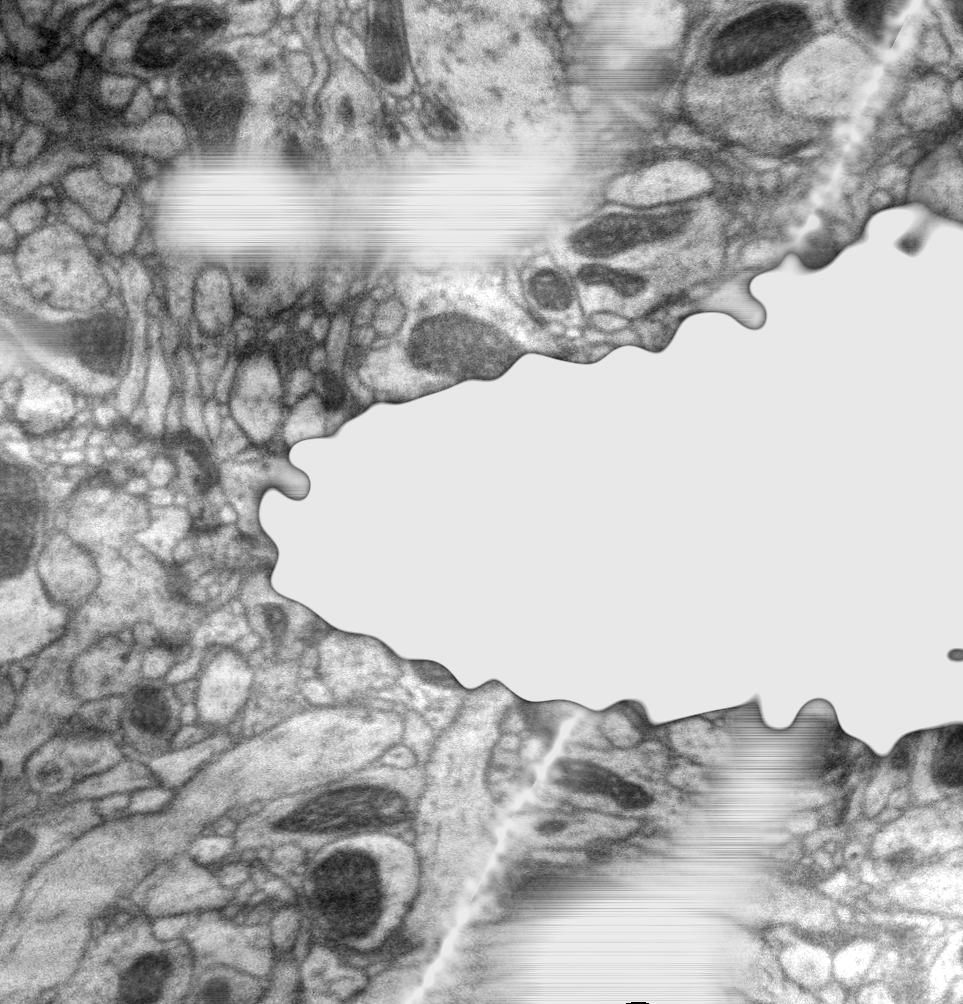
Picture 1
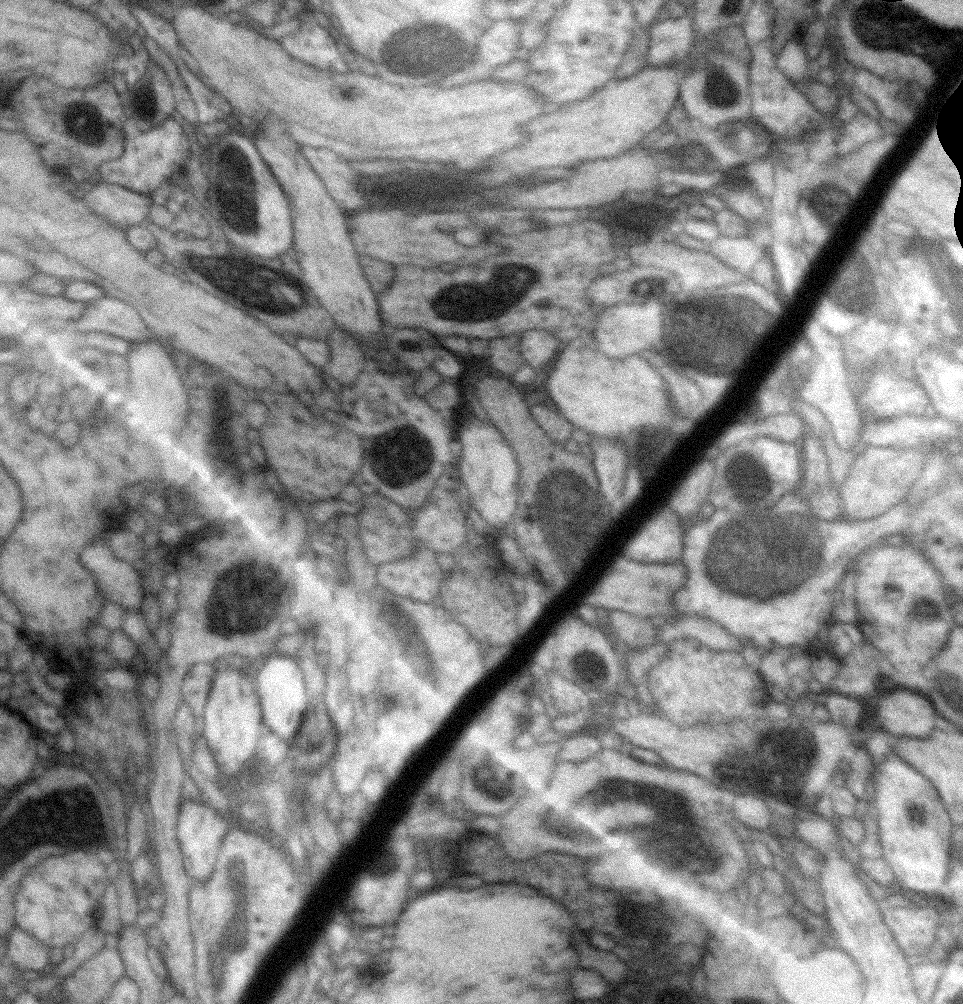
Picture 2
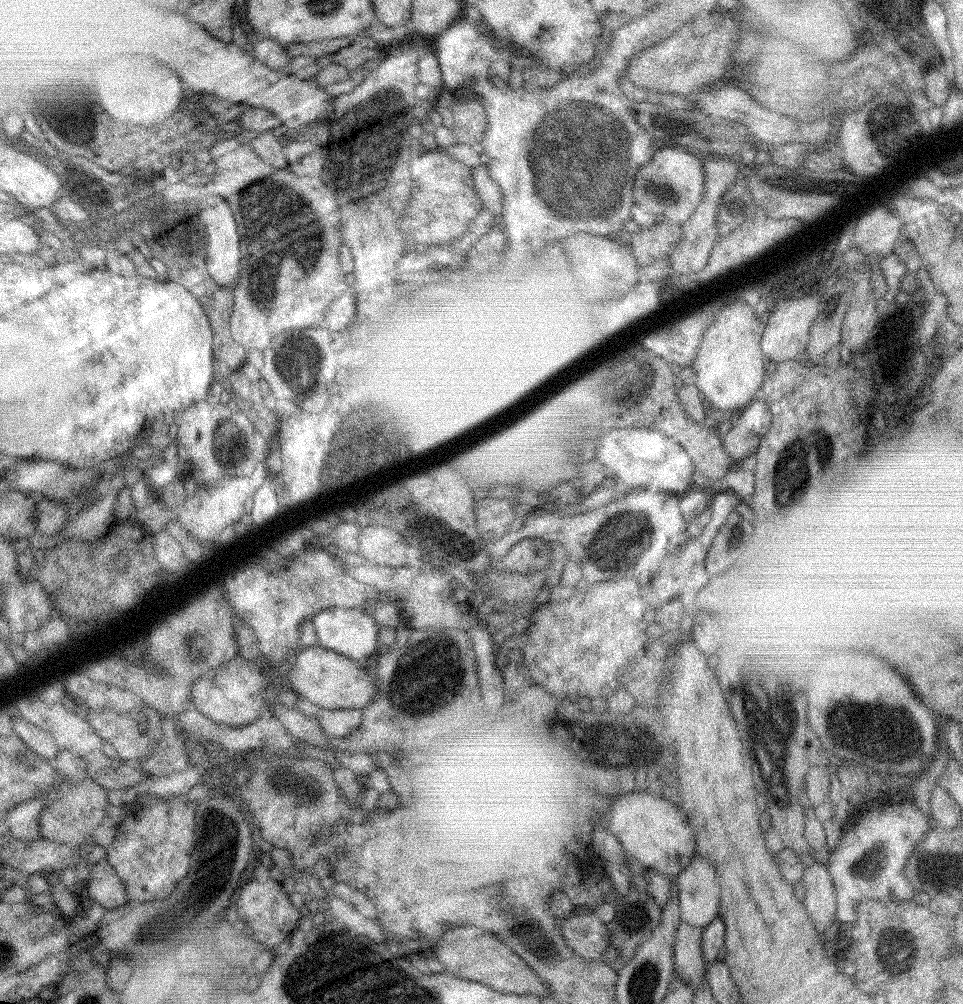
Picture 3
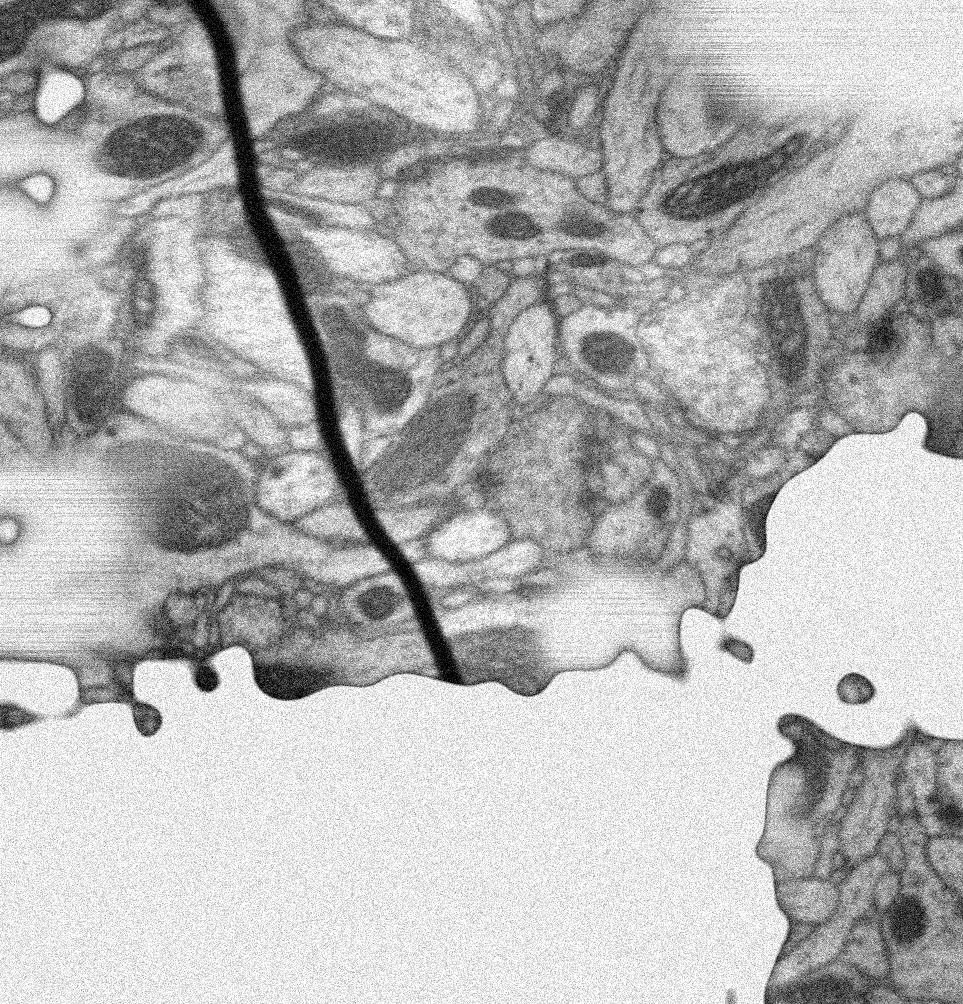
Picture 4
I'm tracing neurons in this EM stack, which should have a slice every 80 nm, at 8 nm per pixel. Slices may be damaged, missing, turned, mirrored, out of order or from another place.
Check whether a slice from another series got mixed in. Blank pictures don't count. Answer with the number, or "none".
none

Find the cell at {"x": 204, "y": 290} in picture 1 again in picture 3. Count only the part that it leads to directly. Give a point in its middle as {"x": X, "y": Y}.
{"x": 236, "y": 696}

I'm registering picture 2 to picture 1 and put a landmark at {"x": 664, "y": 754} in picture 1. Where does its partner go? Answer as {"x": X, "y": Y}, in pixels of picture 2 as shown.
{"x": 581, "y": 320}

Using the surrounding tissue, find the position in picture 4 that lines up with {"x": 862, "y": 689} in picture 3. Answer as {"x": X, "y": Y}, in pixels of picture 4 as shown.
{"x": 689, "y": 114}

